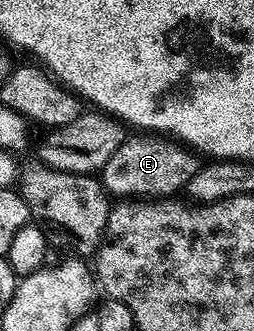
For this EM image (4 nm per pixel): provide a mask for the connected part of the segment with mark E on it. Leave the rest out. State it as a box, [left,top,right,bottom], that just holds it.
[100,136,199,200]

